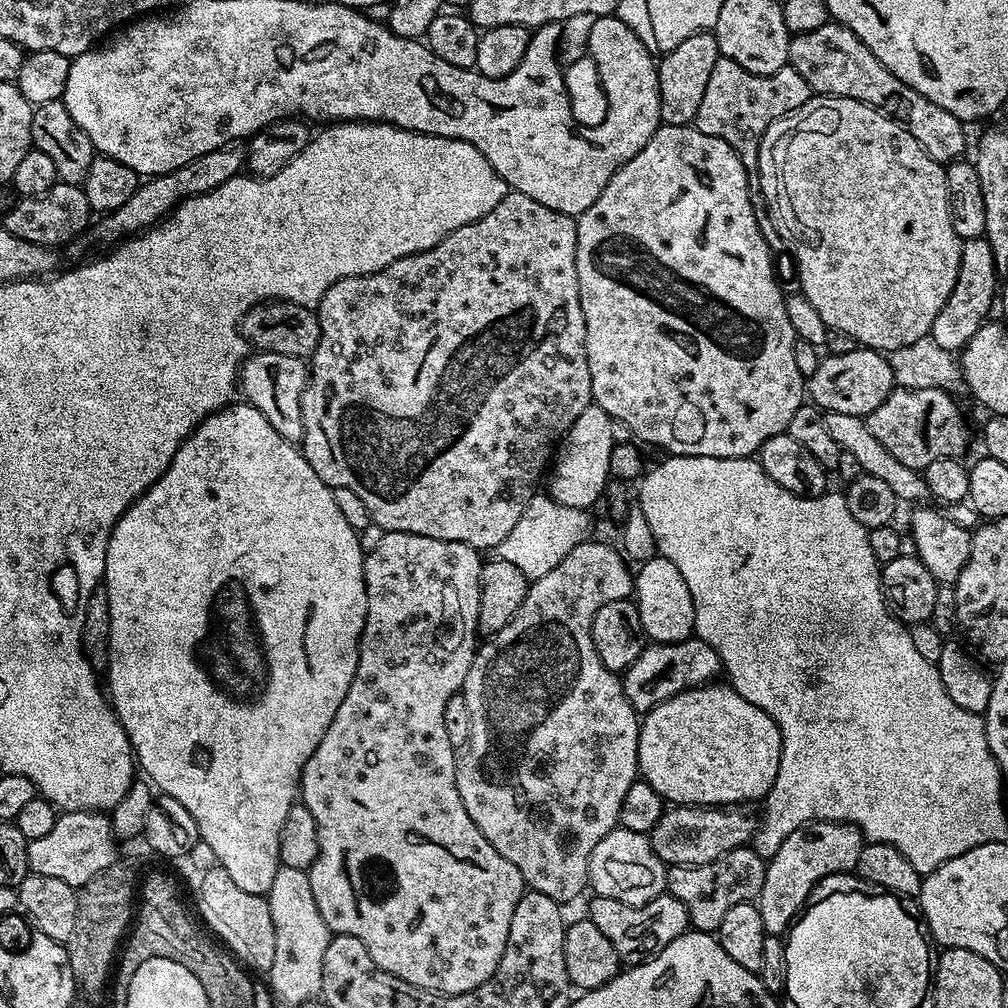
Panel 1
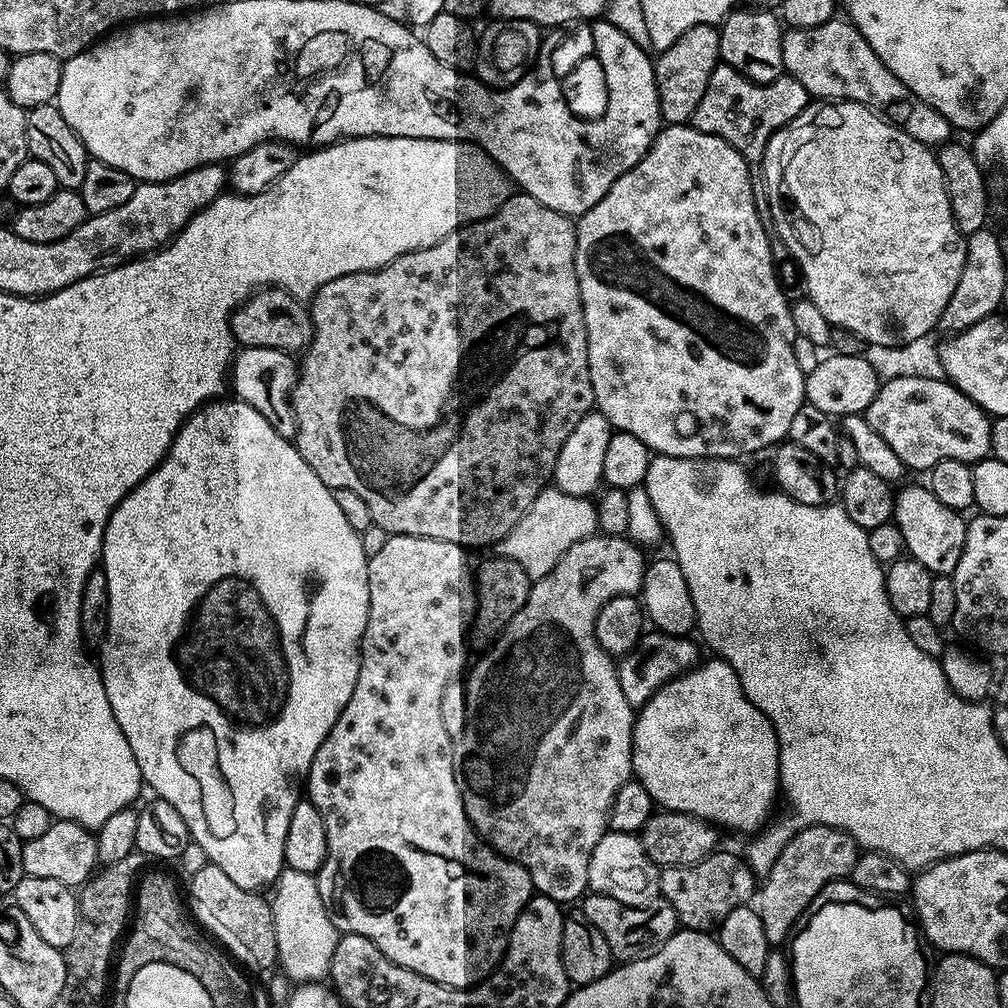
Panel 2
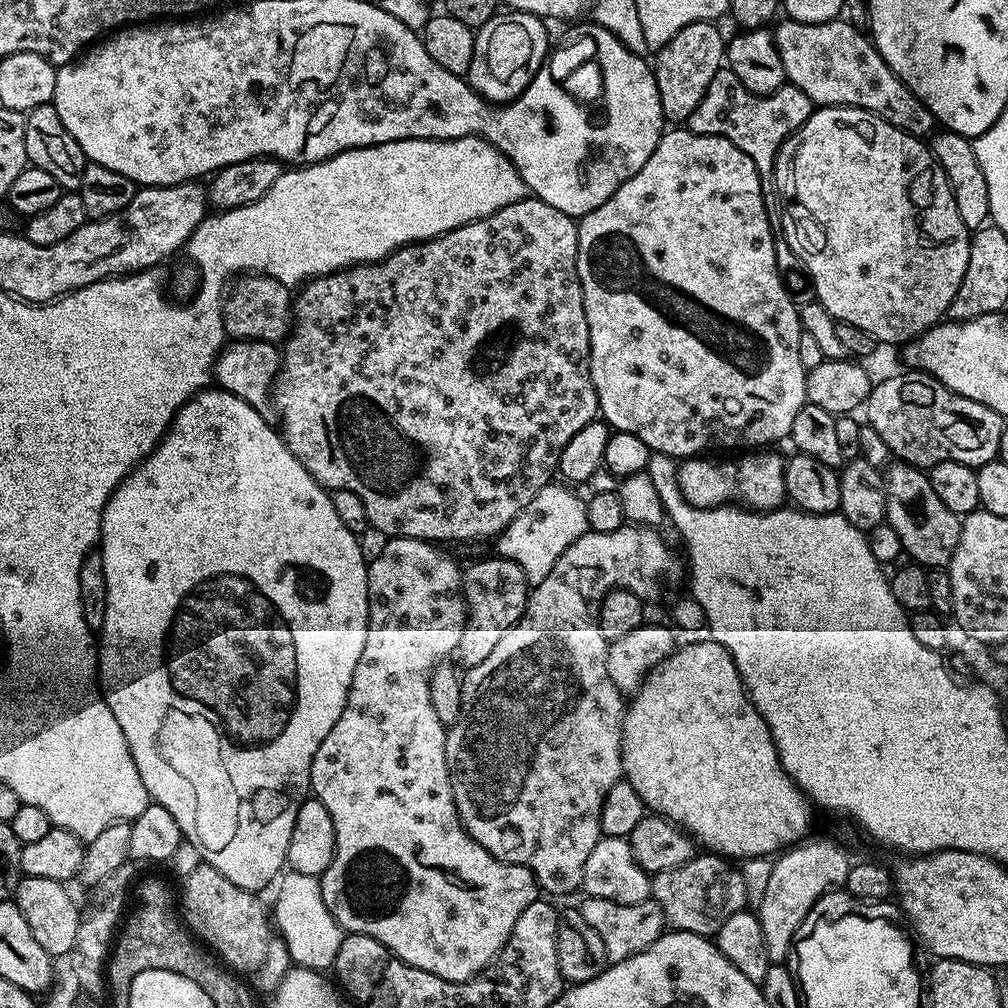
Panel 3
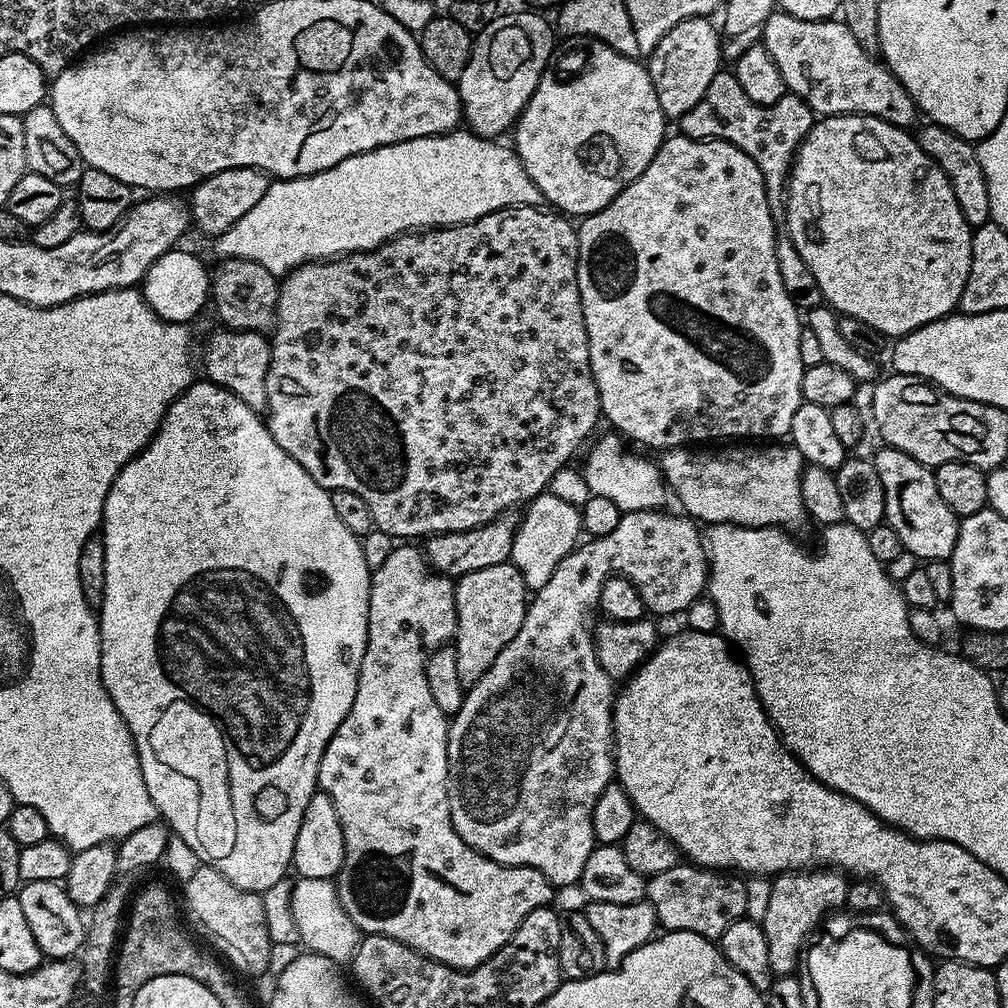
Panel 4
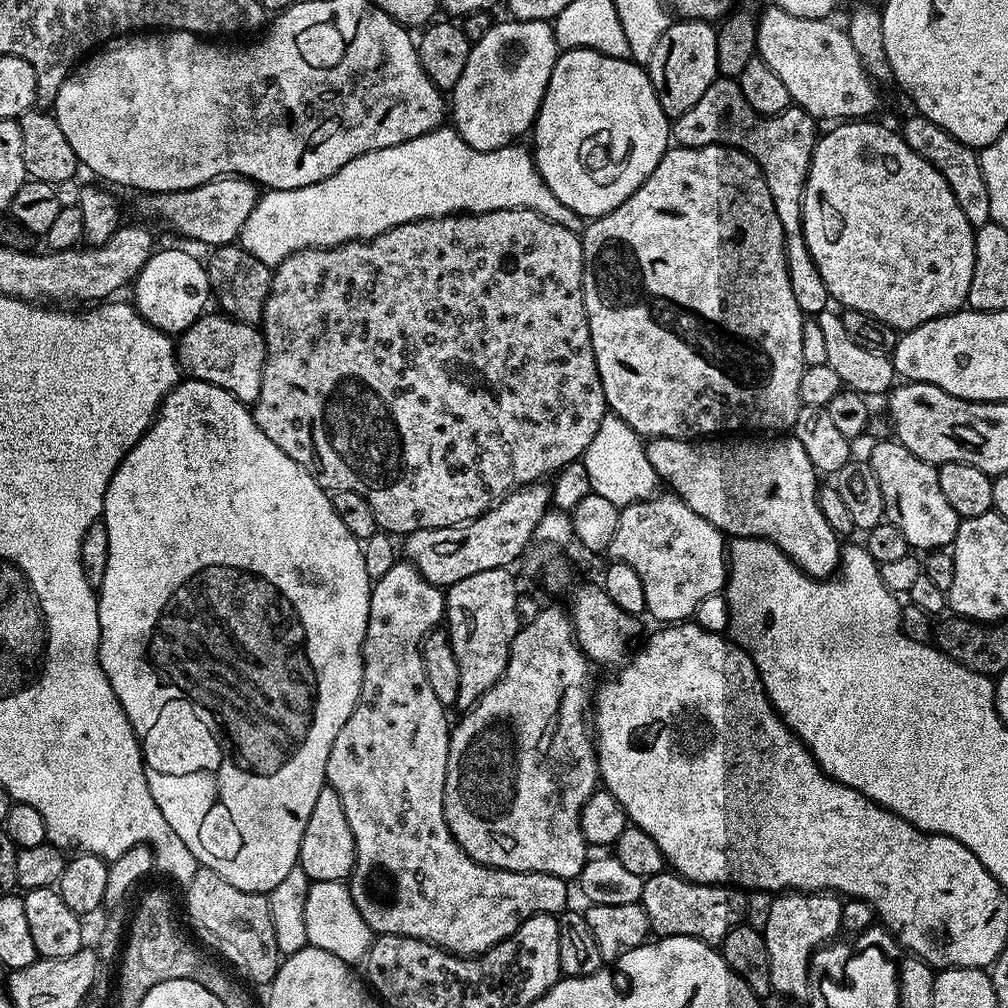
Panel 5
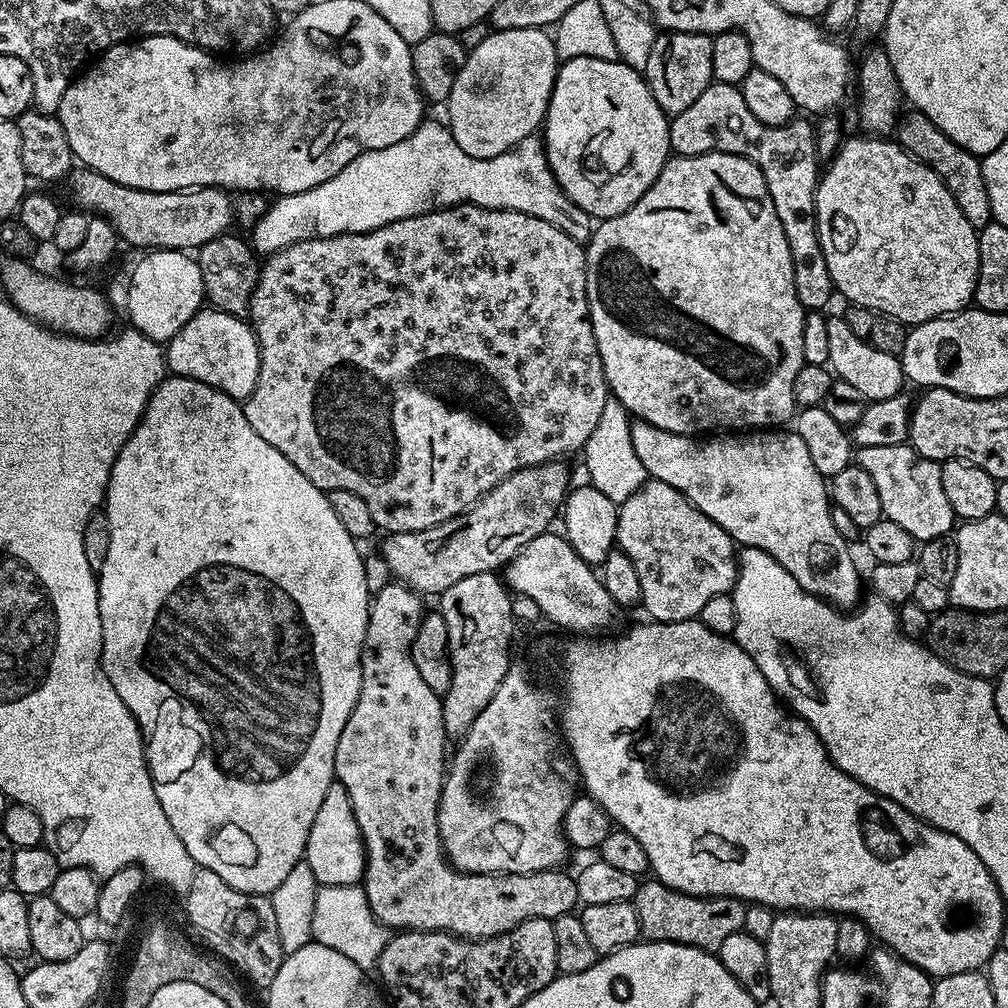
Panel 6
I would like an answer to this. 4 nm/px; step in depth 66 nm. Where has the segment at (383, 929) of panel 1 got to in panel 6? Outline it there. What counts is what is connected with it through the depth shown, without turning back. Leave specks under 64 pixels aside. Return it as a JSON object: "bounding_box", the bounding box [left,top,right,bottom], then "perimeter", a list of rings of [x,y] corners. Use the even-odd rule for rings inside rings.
{"bounding_box":[334,582,580,940],"perimeter":[[[399,582],[388,584],[371,597],[364,648],[360,651],[358,702],[354,702],[354,710],[350,718],[346,718],[342,738],[338,738],[338,750],[334,750],[335,783],[348,791],[350,806],[364,839],[362,887],[370,910],[389,930],[448,932],[465,940],[485,940],[533,918],[553,921],[569,915],[577,907],[580,895],[575,879],[564,870],[513,876],[458,872],[448,863],[440,847],[438,810],[446,775],[442,700],[422,682],[412,657],[416,631],[426,614],[423,602],[421,593]]]}

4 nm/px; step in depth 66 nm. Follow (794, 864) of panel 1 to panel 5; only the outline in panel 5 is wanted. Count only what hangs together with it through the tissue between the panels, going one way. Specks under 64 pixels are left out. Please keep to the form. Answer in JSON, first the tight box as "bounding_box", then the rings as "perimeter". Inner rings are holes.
{"bounding_box":[762,890,842,1000],"perimeter":[[[789,890],[777,895],[770,906],[770,918],[766,918],[766,926],[762,930],[766,942],[766,954],[770,954],[770,982],[773,993],[781,992],[784,996],[793,996],[800,1000],[809,995],[808,970],[812,967],[812,955],[821,946],[833,939],[835,932],[841,931],[842,900],[839,895],[827,892],[798,892]]]}

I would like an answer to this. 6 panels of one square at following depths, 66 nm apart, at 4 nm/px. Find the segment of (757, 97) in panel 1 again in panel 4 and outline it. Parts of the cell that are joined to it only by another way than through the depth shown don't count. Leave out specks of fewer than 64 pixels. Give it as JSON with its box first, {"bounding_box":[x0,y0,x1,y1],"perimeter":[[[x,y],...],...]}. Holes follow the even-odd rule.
{"bounding_box":[678,70,814,220],"perimeter":[[[721,70],[714,82],[710,82],[706,94],[686,115],[678,121],[678,132],[692,140],[725,140],[738,146],[758,166],[768,192],[768,205],[772,207],[773,220],[784,220],[788,178],[792,175],[792,161],[800,143],[810,134],[814,123],[812,107],[801,96],[785,94],[776,104],[762,106],[750,102],[750,97],[738,86],[738,78],[731,71]]]}

